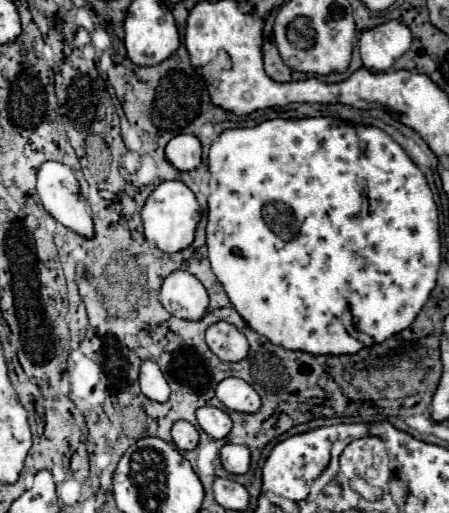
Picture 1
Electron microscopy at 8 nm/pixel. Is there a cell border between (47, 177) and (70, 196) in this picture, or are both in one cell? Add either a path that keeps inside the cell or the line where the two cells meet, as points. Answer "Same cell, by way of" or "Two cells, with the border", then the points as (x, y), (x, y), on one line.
Same cell, by way of (57, 189)

